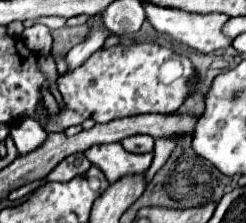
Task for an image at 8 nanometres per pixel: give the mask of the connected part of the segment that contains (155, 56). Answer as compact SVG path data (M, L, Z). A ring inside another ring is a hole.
M131 43L115 45L109 49L99 49L93 53L81 67L57 79L59 93L65 101L65 109L59 117L51 117L45 125L45 131L63 131L71 125L83 123L87 117L93 117L97 123L109 123L113 119L123 119L141 113L173 113L177 111L185 97L191 93L197 77L193 77L193 65L187 57L181 57L183 75L173 83L165 85L159 81L159 67L171 57L169 49L163 49L153 43Z

